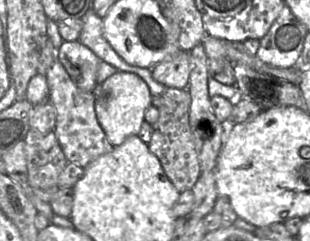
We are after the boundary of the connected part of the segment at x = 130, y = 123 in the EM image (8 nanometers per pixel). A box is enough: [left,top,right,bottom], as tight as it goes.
[92,71,152,146]

